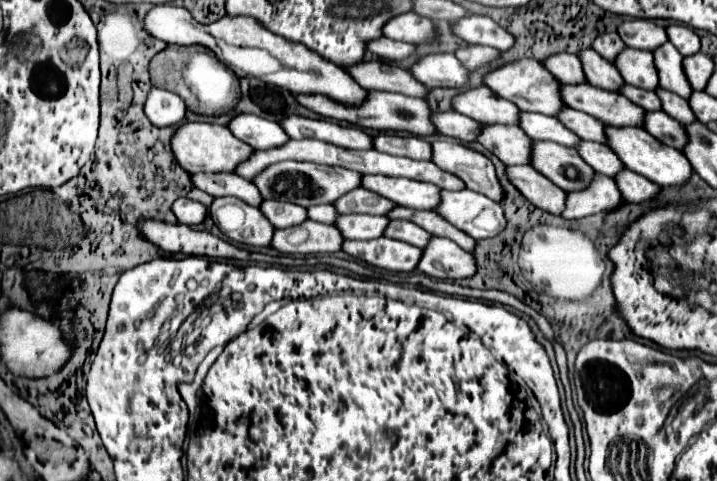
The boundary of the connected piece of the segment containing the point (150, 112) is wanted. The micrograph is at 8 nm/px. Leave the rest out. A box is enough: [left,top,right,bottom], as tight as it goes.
[145,88,185,126]

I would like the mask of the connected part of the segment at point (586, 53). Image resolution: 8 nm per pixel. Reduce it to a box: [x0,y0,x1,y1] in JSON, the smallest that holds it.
[577,48,623,92]

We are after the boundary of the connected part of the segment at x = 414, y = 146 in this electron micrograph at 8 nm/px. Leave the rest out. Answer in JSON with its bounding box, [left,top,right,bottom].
[373,134,431,160]

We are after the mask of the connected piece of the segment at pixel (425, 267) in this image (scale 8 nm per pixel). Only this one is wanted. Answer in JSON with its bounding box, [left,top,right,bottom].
[417,236,475,280]

